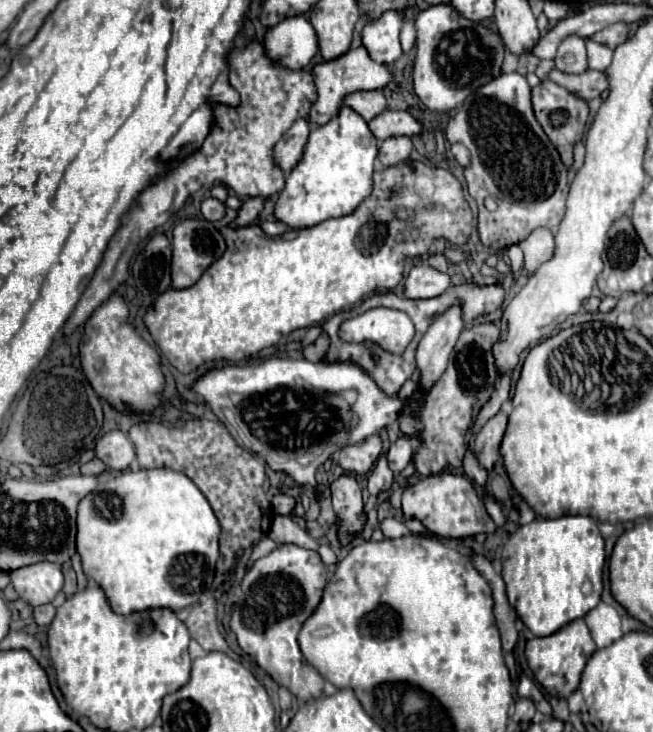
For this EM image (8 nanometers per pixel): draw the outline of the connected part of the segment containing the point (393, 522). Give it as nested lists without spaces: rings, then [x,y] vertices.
[[[385,519],[385,521],[381,523],[381,531],[383,531],[383,535],[389,537],[389,539],[409,535],[409,529],[405,527],[405,523],[403,523],[403,521],[397,521],[397,519]]]

